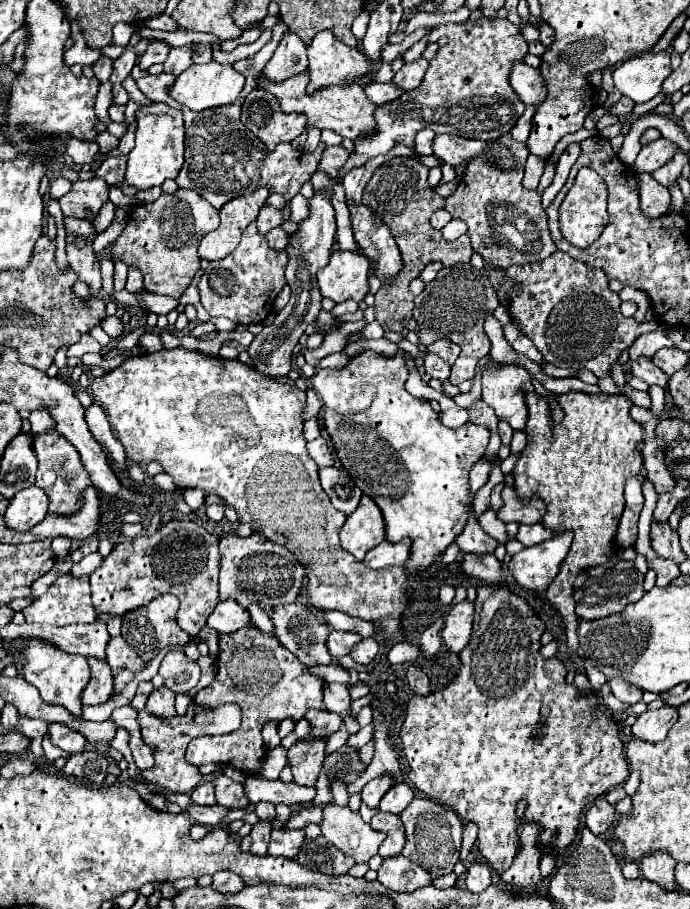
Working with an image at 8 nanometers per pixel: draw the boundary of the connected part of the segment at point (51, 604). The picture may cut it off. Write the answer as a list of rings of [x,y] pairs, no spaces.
[[[70,573],[60,575],[50,589],[22,613],[26,623],[50,623],[58,627],[96,621],[88,577],[72,577]]]

